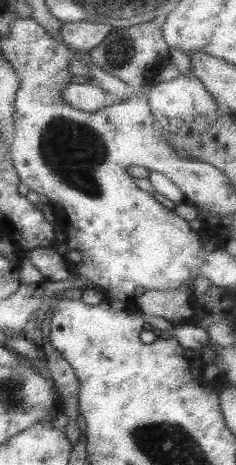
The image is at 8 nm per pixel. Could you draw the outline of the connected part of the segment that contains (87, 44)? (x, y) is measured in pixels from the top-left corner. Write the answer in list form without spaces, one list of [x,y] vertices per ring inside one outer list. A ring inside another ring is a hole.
[[[89,21],[63,23],[60,28],[63,44],[77,54],[87,54],[98,46],[111,30],[113,30],[111,25]]]

